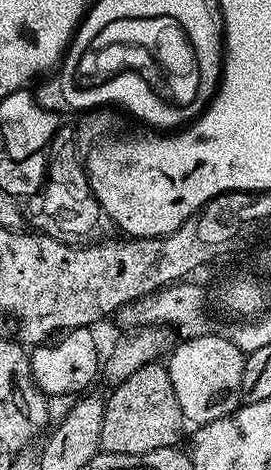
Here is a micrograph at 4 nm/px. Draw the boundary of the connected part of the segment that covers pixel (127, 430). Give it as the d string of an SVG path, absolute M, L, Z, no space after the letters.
M147 362L138 365L127 380L116 383L105 398L101 450L106 454L142 454L180 443L181 426L186 421L179 400L175 400L175 388L171 388L168 365Z

